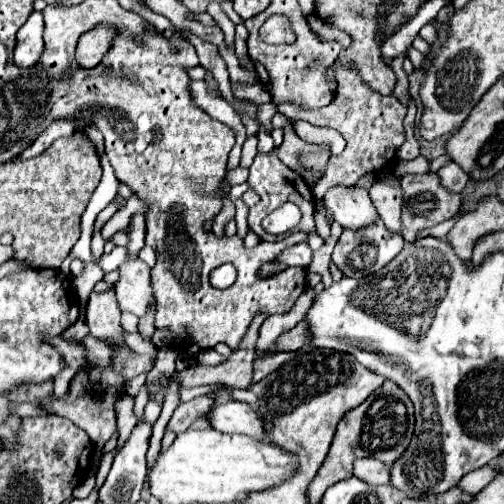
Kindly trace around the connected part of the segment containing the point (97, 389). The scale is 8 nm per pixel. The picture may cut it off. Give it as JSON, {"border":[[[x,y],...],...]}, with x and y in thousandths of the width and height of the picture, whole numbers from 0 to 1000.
{"border":[[[173,726],[169,734],[161,734],[157,742],[145,746],[141,762],[137,762],[137,778],[125,794],[109,794],[109,790],[93,790],[81,798],[81,806],[89,806],[93,813],[101,813],[105,821],[113,825],[125,825],[125,829],[137,829],[141,837],[149,837],[157,849],[165,849],[177,869],[204,889],[204,881],[224,869],[224,861],[232,857],[232,845],[228,845],[228,794],[248,782],[248,762],[244,762],[244,750],[228,738],[220,738],[220,726],[208,734],[208,738],[196,738],[181,726]]]}

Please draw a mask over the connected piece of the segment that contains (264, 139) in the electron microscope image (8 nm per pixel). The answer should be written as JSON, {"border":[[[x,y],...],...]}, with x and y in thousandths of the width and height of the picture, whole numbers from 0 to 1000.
{"border":[[[518,250],[516,264],[512,266],[512,288],[510,298],[512,304],[534,304],[542,300],[542,276],[530,264],[528,258]]]}

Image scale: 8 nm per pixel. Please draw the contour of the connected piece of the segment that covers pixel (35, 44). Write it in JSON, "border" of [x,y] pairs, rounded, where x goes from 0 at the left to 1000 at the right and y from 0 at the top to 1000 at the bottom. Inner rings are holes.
{"border":[[[65,24],[34,63],[30,127],[42,135],[62,135],[77,123],[81,107],[85,107],[85,28]]]}

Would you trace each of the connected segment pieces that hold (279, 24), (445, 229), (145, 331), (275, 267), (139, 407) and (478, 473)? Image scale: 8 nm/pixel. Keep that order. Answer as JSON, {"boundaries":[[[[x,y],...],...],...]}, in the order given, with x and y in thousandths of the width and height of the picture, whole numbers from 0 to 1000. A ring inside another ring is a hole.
{"boundaries":[[[[534,32],[534,40],[514,60],[514,71],[534,87],[577,87],[589,75],[565,32]]],[[[907,423],[897,433],[893,433],[887,440],[879,440],[855,452],[845,452],[843,456],[835,456],[827,466],[825,476],[841,472],[843,468],[859,468],[871,474],[883,474],[895,452],[907,440],[907,437],[915,431],[915,423]]],[[[304,595],[304,603],[300,603],[300,615],[284,627],[284,631],[276,633],[276,645],[274,655],[276,663],[296,675],[304,681],[304,675],[300,675],[304,659],[308,657],[306,647],[306,629],[308,629],[308,617],[310,617],[310,595]]],[[[609,480],[601,484],[589,484],[581,492],[569,492],[562,500],[562,508],[554,508],[542,524],[526,524],[526,532],[518,532],[518,544],[546,544],[554,540],[558,532],[569,532],[569,528],[601,528],[609,532],[617,524],[617,512],[621,512],[621,500],[613,492]]],[[[288,764],[280,768],[280,774],[276,774],[274,784],[268,788],[268,804],[266,804],[266,819],[274,825],[278,833],[284,831],[284,819],[286,812],[296,796],[292,772],[288,770]]],[[[978,921],[958,925],[958,929],[950,929],[950,933],[938,933],[938,937],[923,940],[923,944],[915,948],[915,956],[907,960],[907,968],[915,968],[915,972],[927,976],[927,980],[946,980],[954,968],[962,968],[962,960],[970,960],[970,952],[978,952],[982,940],[986,940],[986,937],[982,937],[982,925],[978,925]]]]}

